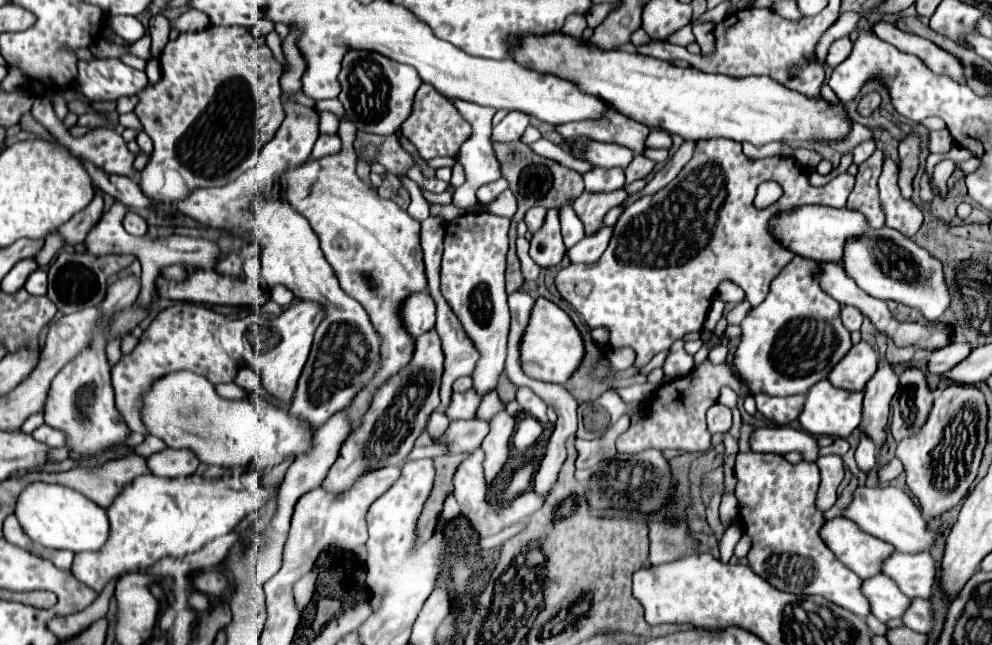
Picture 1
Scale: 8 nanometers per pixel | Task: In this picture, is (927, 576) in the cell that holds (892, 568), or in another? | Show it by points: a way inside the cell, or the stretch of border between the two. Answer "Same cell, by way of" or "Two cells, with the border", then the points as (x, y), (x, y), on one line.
Same cell, by way of (910, 571)

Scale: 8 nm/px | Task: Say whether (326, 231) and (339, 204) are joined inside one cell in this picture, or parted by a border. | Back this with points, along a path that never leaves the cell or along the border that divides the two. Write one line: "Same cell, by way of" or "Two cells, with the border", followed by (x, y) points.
Same cell, by way of (327, 217)

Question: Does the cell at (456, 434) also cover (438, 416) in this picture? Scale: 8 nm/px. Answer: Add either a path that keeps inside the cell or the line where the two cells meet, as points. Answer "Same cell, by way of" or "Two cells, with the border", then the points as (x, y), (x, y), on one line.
Two cells, with the border (426, 428), (434, 438), (437, 438), (449, 428), (452, 420)

